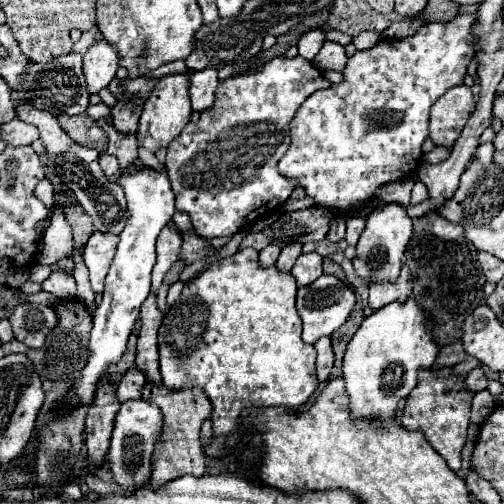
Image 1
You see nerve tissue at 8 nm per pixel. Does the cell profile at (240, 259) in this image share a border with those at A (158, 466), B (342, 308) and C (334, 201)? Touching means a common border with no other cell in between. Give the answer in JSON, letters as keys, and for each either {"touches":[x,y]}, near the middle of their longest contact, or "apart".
{"A":{"touches":[193,385]},"B":{"touches":[301,320]},"C":"apart"}

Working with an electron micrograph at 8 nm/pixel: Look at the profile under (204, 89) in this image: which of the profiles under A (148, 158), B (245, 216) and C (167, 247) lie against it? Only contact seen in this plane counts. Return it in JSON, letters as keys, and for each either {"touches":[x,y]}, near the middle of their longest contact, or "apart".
{"A":"apart","B":{"touches":[213,99]},"C":"apart"}

